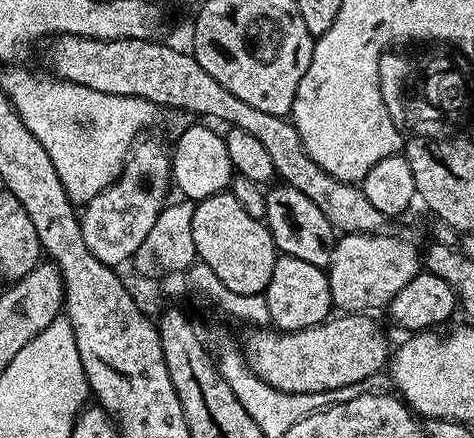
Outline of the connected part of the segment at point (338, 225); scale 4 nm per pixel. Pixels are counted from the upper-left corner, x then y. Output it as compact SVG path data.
M53 35L44 45L44 59L52 66L51 74L57 79L86 85L86 89L95 89L98 93L142 97L160 109L181 107L192 115L205 115L200 116L205 120L217 119L220 123L228 123L229 128L246 129L246 133L262 141L266 153L270 153L277 176L287 186L310 197L310 201L322 209L326 221L330 221L337 232L375 235L386 223L385 215L378 213L378 209L366 201L366 193L357 184L338 181L310 161L291 118L262 113L262 109L254 109L254 105L238 101L230 89L218 85L218 81L214 81L214 77L210 77L210 73L198 65L195 54L187 50L175 51L167 47L164 41L155 39L91 39L81 35Z

